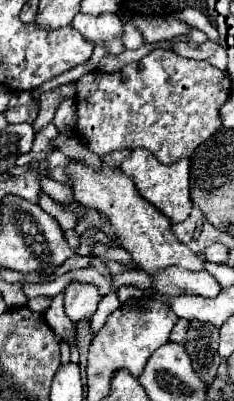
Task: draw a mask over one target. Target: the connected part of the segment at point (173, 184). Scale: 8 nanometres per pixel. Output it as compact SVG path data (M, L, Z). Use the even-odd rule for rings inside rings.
M134 148L132 154L122 162L122 172L132 176L138 192L150 204L154 204L164 216L172 222L182 222L192 210L192 202L188 196L190 190L190 160L182 158L174 164L160 164L146 148Z

